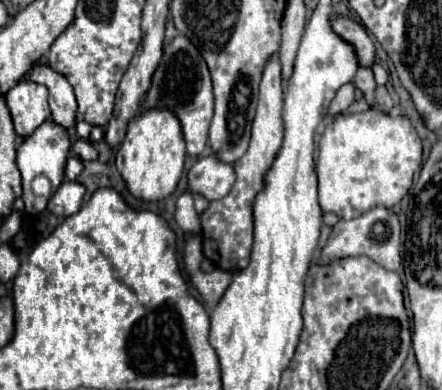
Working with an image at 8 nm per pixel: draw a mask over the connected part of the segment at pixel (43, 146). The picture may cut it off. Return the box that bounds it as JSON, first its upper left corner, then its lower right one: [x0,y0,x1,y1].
[17,121,71,215]

